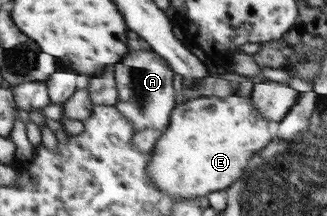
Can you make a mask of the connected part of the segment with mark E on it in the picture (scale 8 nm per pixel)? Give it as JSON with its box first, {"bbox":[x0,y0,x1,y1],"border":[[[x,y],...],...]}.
{"bbox":[148,93,273,200],"border":[[[236,93],[231,94],[230,96],[225,96],[220,98],[219,96],[206,96],[198,97],[196,99],[187,99],[185,102],[182,102],[177,105],[173,110],[171,116],[171,124],[162,133],[162,136],[157,140],[155,149],[151,153],[152,158],[150,159],[148,168],[149,174],[151,175],[152,182],[160,189],[163,190],[166,194],[169,194],[172,198],[177,198],[177,200],[195,200],[194,198],[200,198],[200,196],[208,196],[212,192],[225,190],[230,186],[235,180],[238,180],[244,172],[246,172],[246,162],[251,158],[251,154],[254,154],[256,151],[259,151],[261,148],[264,148],[268,142],[272,141],[273,138],[268,133],[268,120],[262,118],[255,110],[255,106],[252,106],[251,98],[242,98],[238,97]]]}

